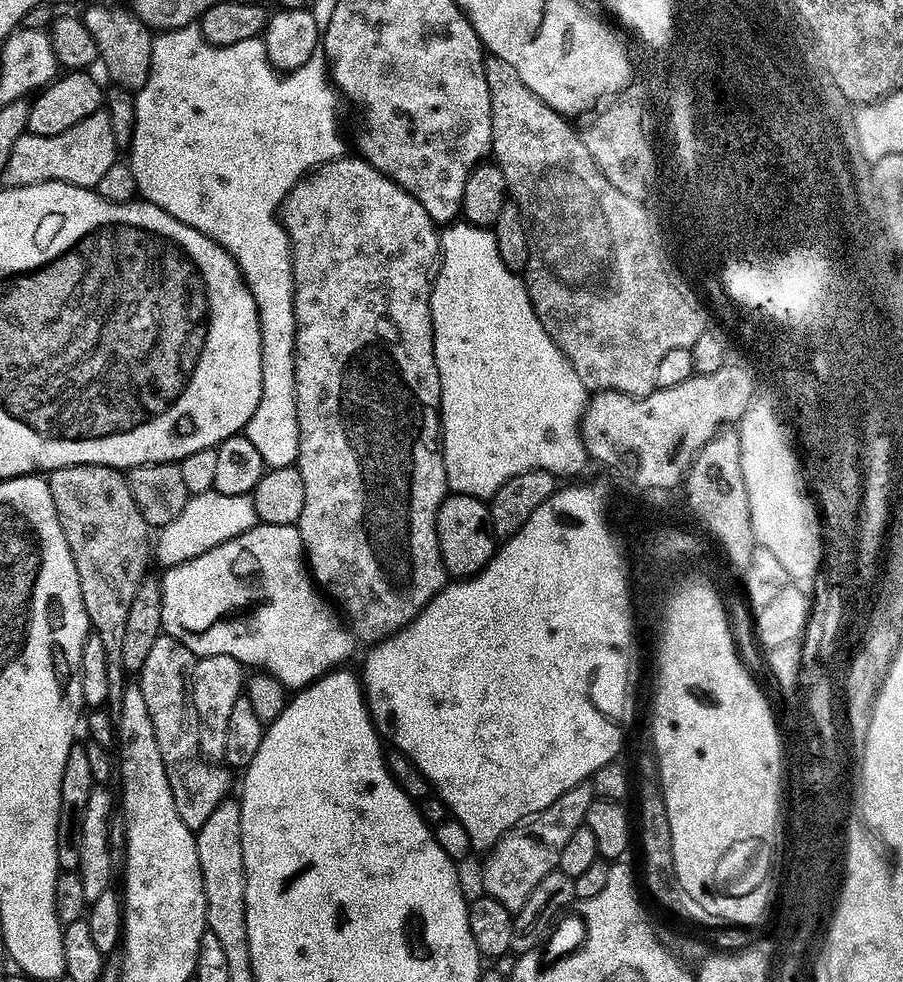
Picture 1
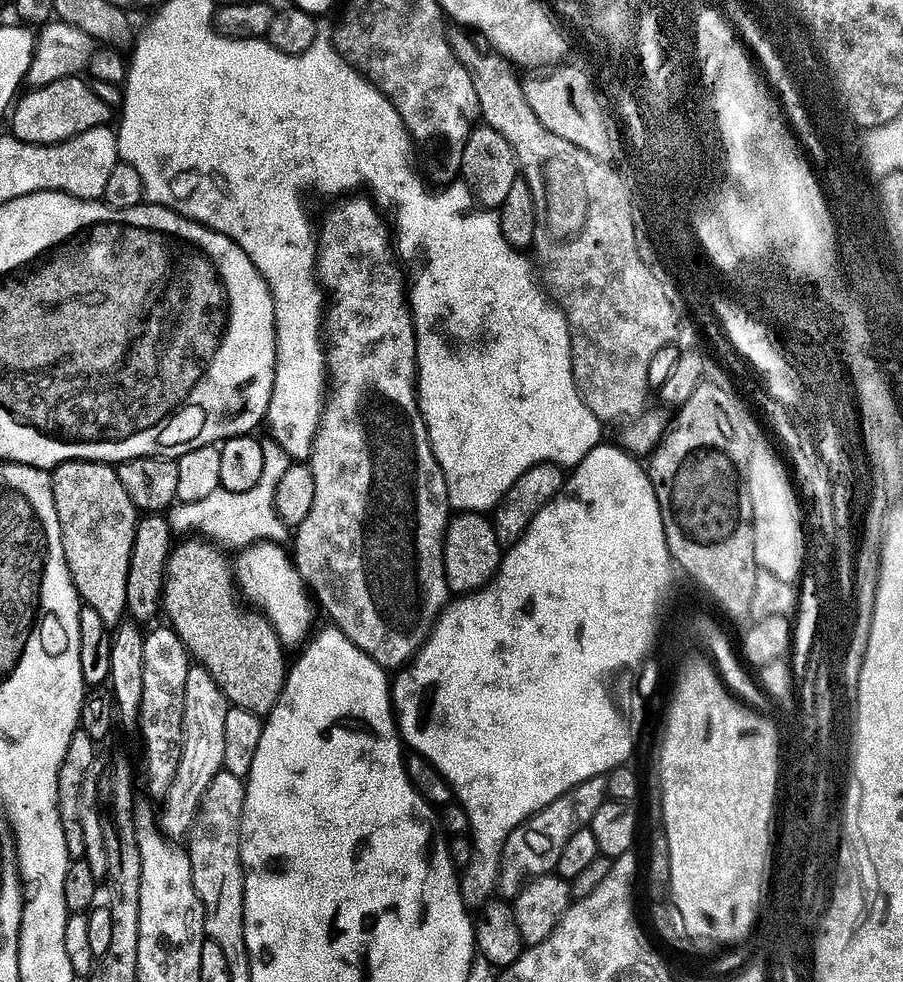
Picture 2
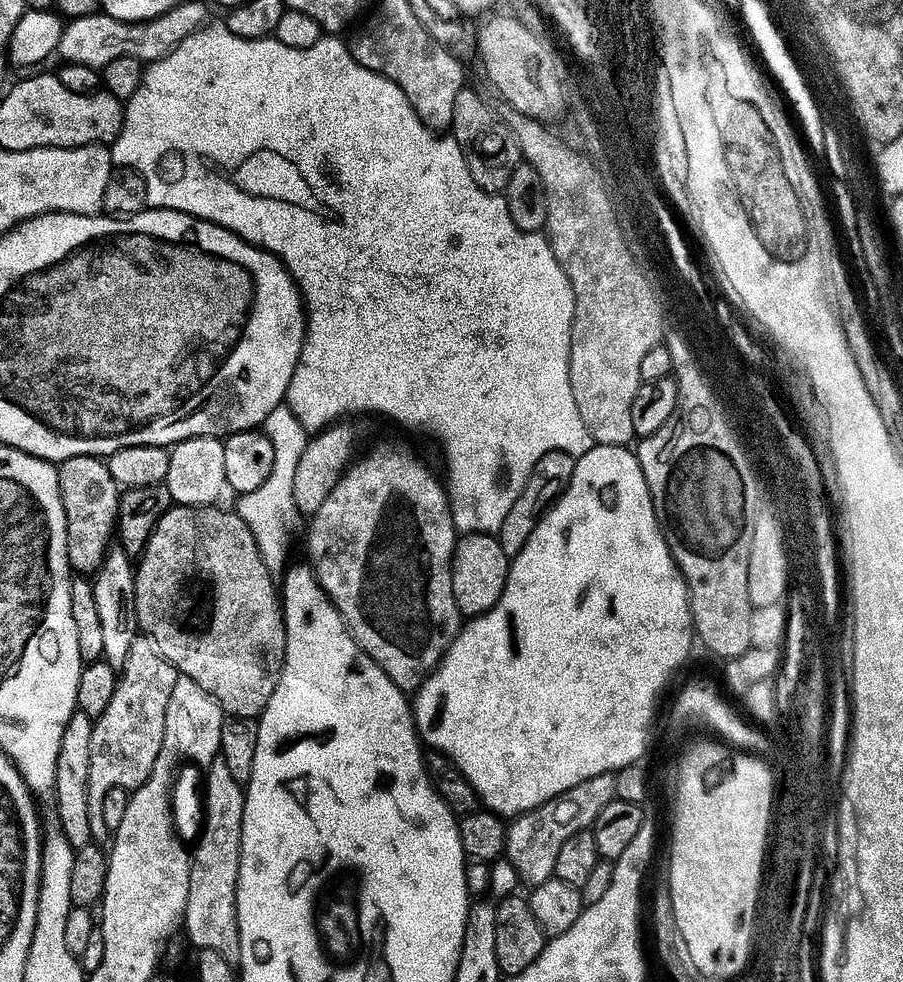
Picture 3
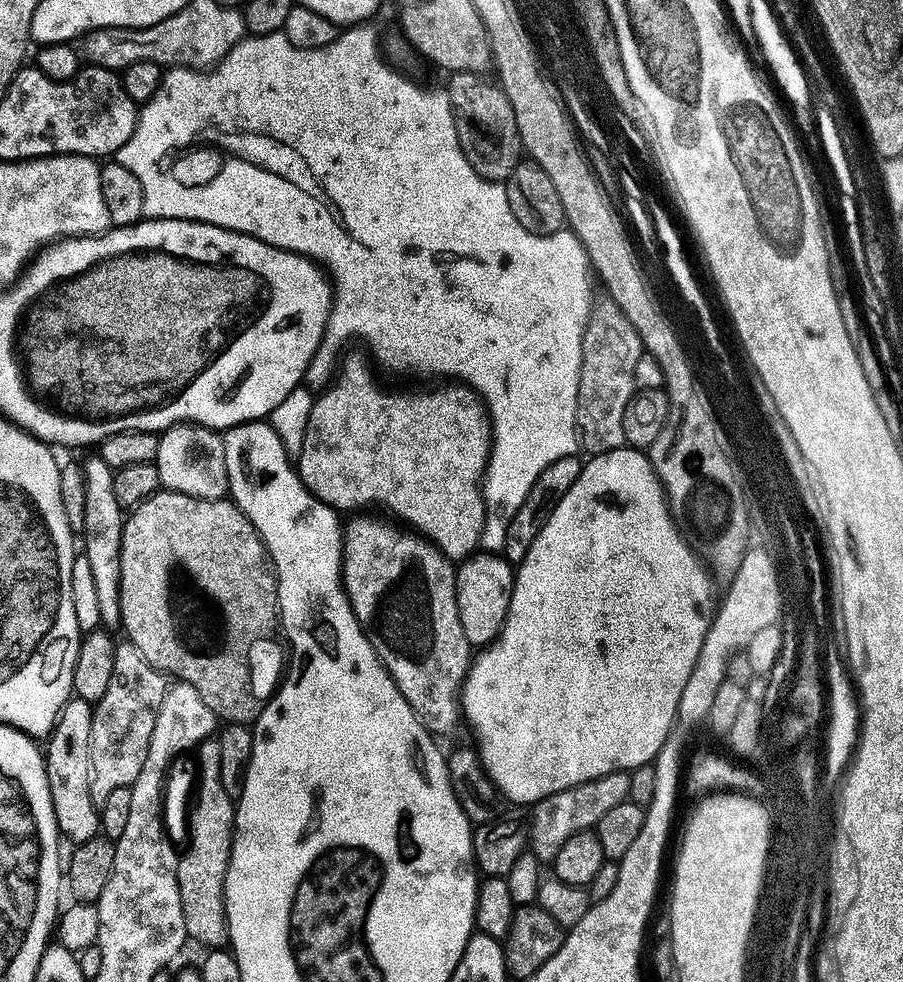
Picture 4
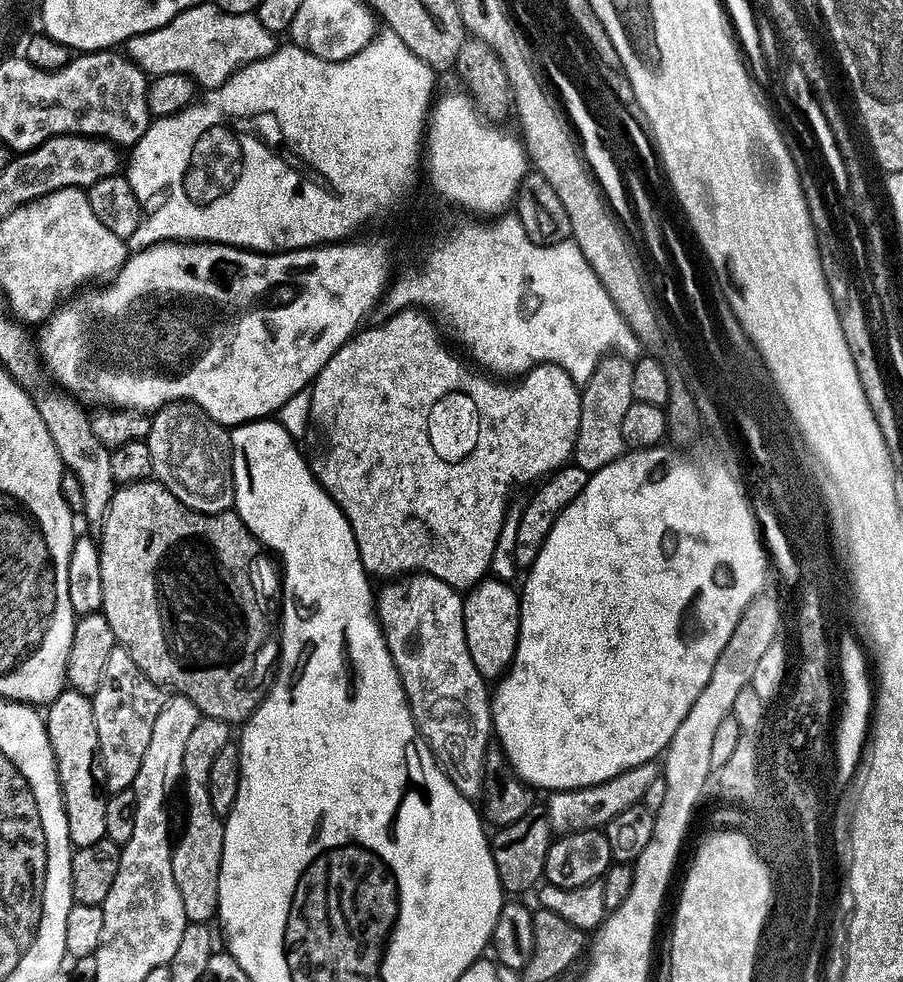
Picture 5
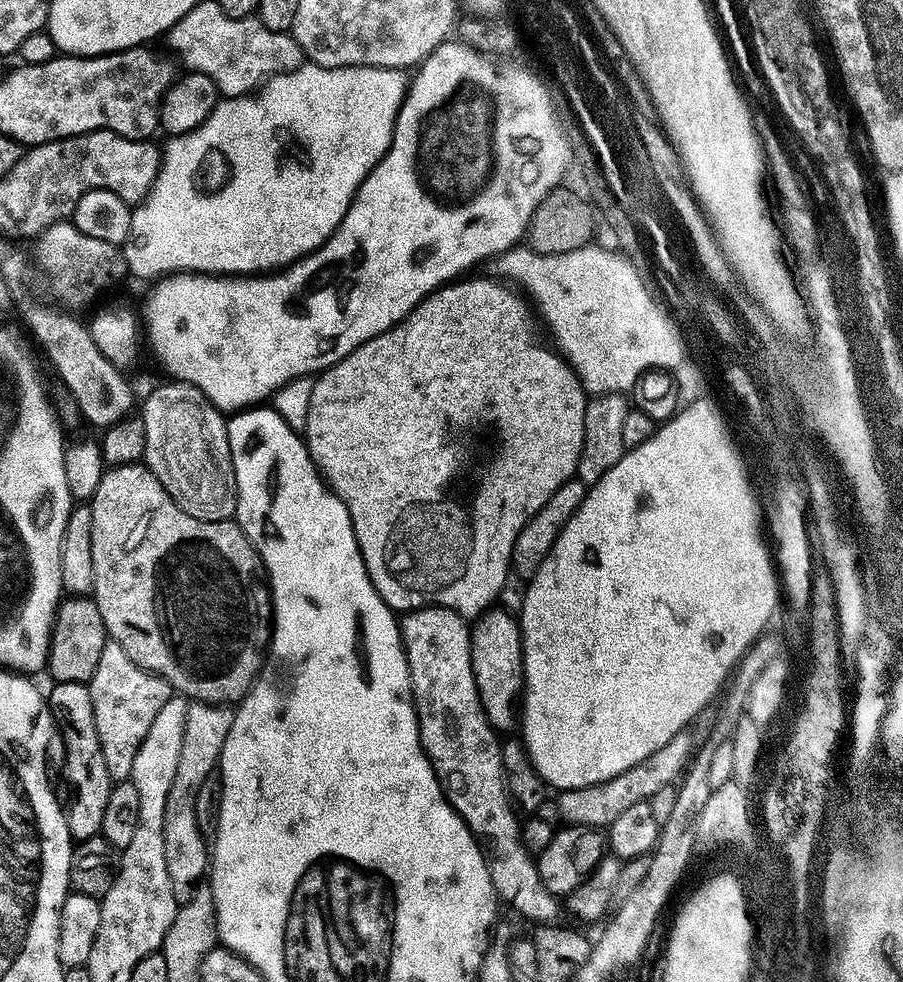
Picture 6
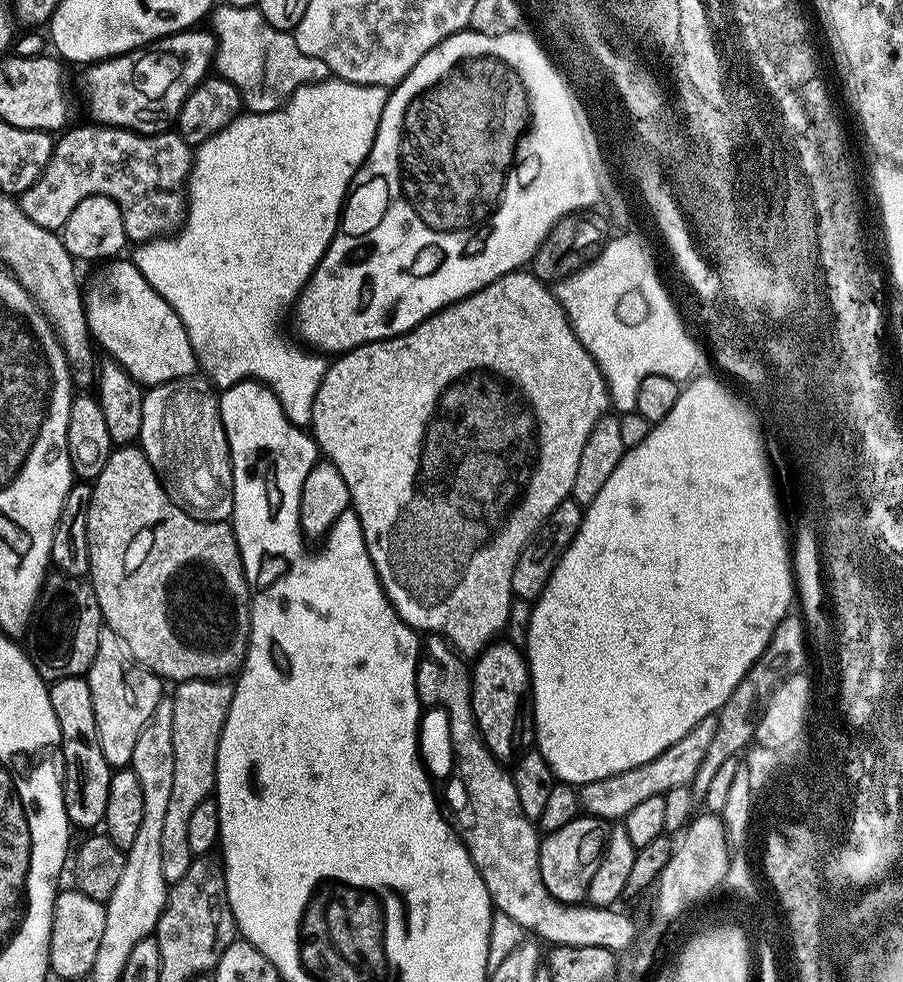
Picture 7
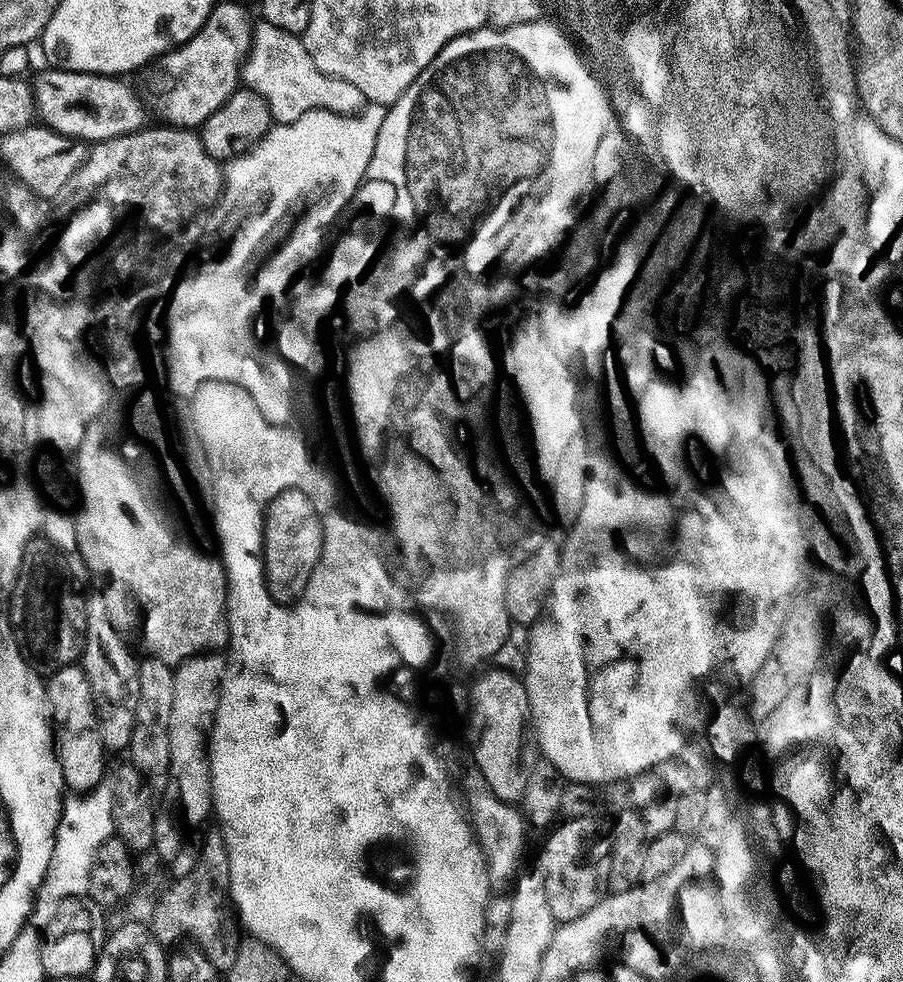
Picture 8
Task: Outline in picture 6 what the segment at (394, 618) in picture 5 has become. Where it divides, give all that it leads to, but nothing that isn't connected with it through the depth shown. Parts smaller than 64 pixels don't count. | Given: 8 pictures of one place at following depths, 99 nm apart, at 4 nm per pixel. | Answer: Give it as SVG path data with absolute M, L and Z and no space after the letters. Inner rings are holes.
M423 608L421 612L414 612L403 617L400 626L400 635L404 638L404 653L408 659L410 666L410 678L412 679L412 699L416 705L416 717L420 720L420 740L424 743L424 753L428 755L429 760L432 761L437 773L441 777L446 778L446 788L453 797L457 796L464 804L457 803L455 810L466 822L468 829L472 831L473 836L482 842L482 847L490 857L488 862L488 869L492 871L492 881L496 887L496 895L501 901L504 900L517 912L520 916L525 916L528 920L533 920L533 925L551 925L553 922L559 921L560 908L562 912L562 904L557 897L552 895L550 889L545 888L540 880L540 869L537 861L534 859L533 853L529 852L528 847L524 844L524 837L522 835L522 820L518 815L517 809L514 807L512 794L510 791L509 777L505 773L503 762L502 740L495 728L492 727L491 722L486 718L484 707L480 701L480 691L478 690L478 682L474 678L474 666L472 665L472 633L470 631L469 621L463 620L454 610L449 608Z

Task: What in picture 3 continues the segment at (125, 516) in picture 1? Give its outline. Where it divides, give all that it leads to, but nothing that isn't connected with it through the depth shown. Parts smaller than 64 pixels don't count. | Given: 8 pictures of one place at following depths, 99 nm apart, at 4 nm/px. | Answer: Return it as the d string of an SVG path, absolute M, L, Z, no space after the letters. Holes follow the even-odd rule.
M75 456L63 461L59 469L60 493L68 519L68 561L77 573L96 574L110 553L108 542L118 532L122 489L110 474L107 463L94 456Z

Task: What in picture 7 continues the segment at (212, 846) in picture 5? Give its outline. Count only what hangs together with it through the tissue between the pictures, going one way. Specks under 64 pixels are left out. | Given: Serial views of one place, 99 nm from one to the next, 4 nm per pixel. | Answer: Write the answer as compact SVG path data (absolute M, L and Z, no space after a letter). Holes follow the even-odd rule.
M195 680L179 685L175 691L176 697L171 697L170 700L174 710L174 791L170 797L170 807L162 833L162 874L170 886L182 882L192 865L194 857L190 850L190 818L194 815L194 810L198 810L198 806L202 806L202 802L215 793L222 730L226 726L236 689L228 682Z

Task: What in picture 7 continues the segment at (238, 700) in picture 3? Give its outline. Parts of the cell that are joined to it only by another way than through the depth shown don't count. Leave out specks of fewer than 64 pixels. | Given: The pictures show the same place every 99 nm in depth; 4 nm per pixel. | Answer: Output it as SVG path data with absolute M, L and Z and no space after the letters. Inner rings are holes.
M120 446L113 451L110 462L106 462L106 470L94 481L92 501L90 502L90 518L88 519L88 541L90 542L90 583L96 592L98 606L102 606L102 614L107 628L114 630L126 646L130 646L130 654L143 668L150 670L165 682L179 686L195 680L227 681L235 677L244 667L244 659L248 656L248 643L252 633L252 597L253 589L244 573L244 563L240 547L236 541L236 529L231 523L207 524L195 520L184 512L170 497L164 488L160 476L152 468L148 456L139 446Z

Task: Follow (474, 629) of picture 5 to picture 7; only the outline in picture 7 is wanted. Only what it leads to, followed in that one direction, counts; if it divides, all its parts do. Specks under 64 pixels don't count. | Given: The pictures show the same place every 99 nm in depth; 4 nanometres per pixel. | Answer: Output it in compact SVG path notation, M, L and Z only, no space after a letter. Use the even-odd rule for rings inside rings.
M493 642L475 661L472 674L472 709L480 736L490 754L501 762L515 761L524 740L524 731L530 728L530 697L532 670L525 653L507 642Z

